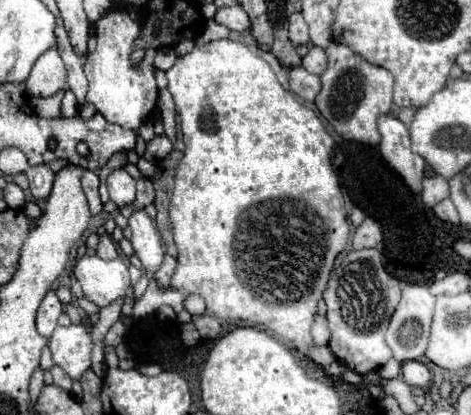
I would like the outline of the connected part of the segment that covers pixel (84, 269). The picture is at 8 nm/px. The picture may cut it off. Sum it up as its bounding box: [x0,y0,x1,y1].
[73,258,129,306]

